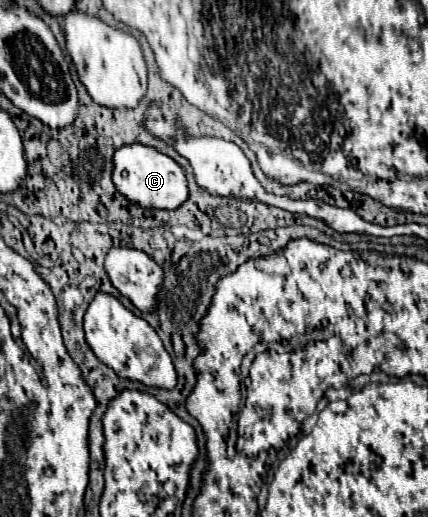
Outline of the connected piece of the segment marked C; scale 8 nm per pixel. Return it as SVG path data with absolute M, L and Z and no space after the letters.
M132 143L114 151L114 187L122 193L130 203L140 205L142 209L176 209L188 197L188 183L182 167L172 161L168 155L158 153L152 147Z

